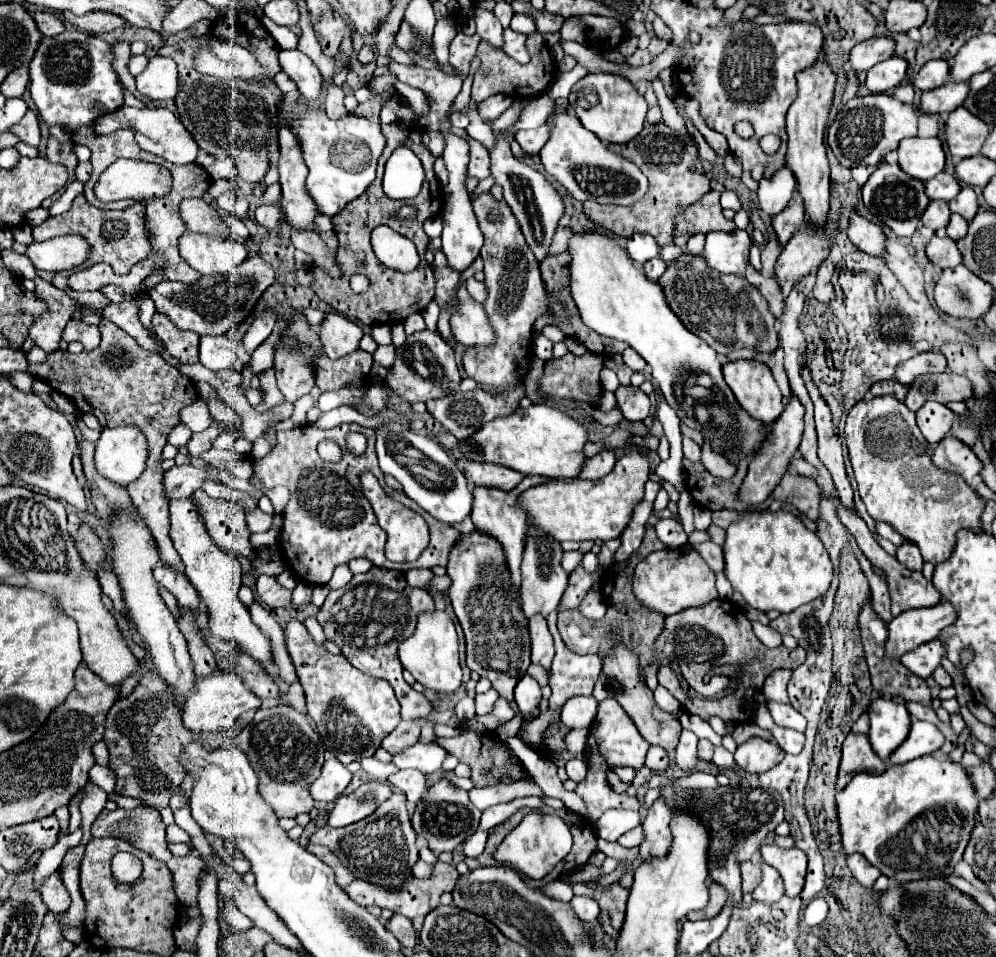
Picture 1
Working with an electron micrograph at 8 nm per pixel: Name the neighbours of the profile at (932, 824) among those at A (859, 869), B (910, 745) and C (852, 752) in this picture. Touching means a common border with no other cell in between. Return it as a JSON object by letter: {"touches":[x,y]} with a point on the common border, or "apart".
{"A":{"touches":[867,861]},"B":{"touches":[913,759]},"C":{"touches":[875,772]}}

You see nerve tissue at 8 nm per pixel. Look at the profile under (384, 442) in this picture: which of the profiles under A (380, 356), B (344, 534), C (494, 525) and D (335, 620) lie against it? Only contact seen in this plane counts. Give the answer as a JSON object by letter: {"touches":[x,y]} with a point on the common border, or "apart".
{"A":"apart","B":{"touches":[426,512]},"C":{"touches":[472,501]},"D":"apart"}

